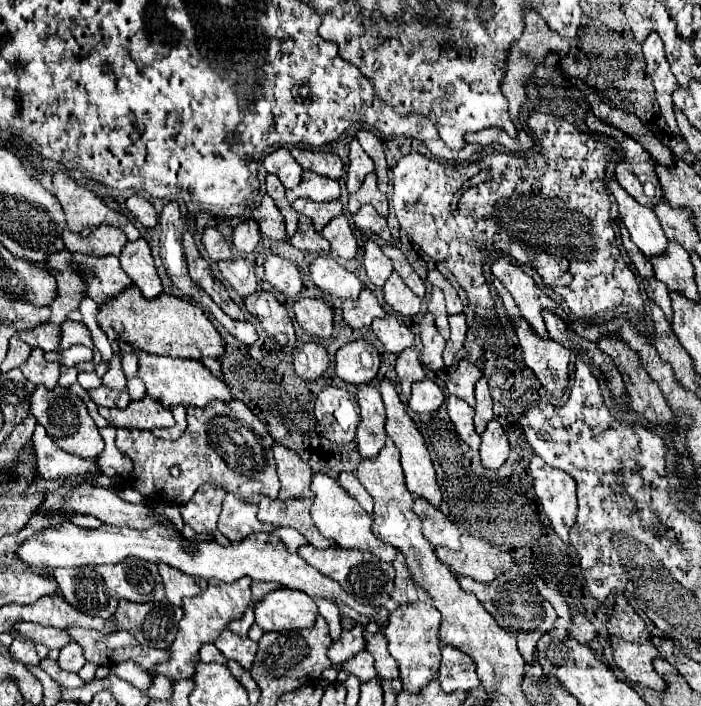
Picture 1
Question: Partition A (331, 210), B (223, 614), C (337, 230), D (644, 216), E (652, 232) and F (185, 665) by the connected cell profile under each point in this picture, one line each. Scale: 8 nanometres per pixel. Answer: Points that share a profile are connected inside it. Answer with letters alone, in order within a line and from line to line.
A
B F
C
D E

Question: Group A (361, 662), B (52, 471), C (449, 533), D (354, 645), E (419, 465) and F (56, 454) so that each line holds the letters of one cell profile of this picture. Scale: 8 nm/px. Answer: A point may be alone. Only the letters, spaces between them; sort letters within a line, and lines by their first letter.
A
B F
C
D
E

